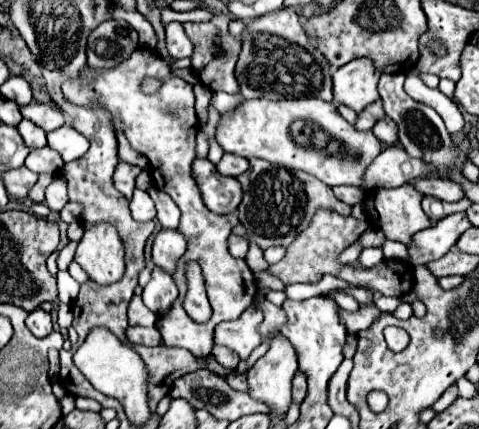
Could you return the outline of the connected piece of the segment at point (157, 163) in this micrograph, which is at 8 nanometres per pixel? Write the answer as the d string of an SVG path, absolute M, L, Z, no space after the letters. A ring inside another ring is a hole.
M140 46L130 54L128 60L120 62L114 68L94 70L90 66L84 66L76 78L70 78L62 84L62 92L76 106L108 110L112 116L114 132L120 130L128 138L130 146L150 160L150 170L156 188L164 190L182 210L178 232L184 234L188 248L184 256L178 260L178 268L174 272L174 282L180 290L180 296L174 302L172 310L158 320L158 330L166 346L180 346L190 350L196 358L206 358L214 346L214 326L222 320L236 320L248 306L252 306L256 298L256 282L250 276L252 272L248 264L230 256L228 252L228 236L232 228L238 224L238 218L234 214L220 216L210 212L202 202L202 194L198 190L196 180L192 178L192 160L196 158L194 146L198 128L192 84L172 76L168 64L156 50ZM146 76L162 78L164 86L156 94L144 94L140 90L140 84ZM190 260L198 262L202 268L206 294L214 310L210 322L206 324L192 322L192 318L182 308L182 298L186 294L186 262Z

